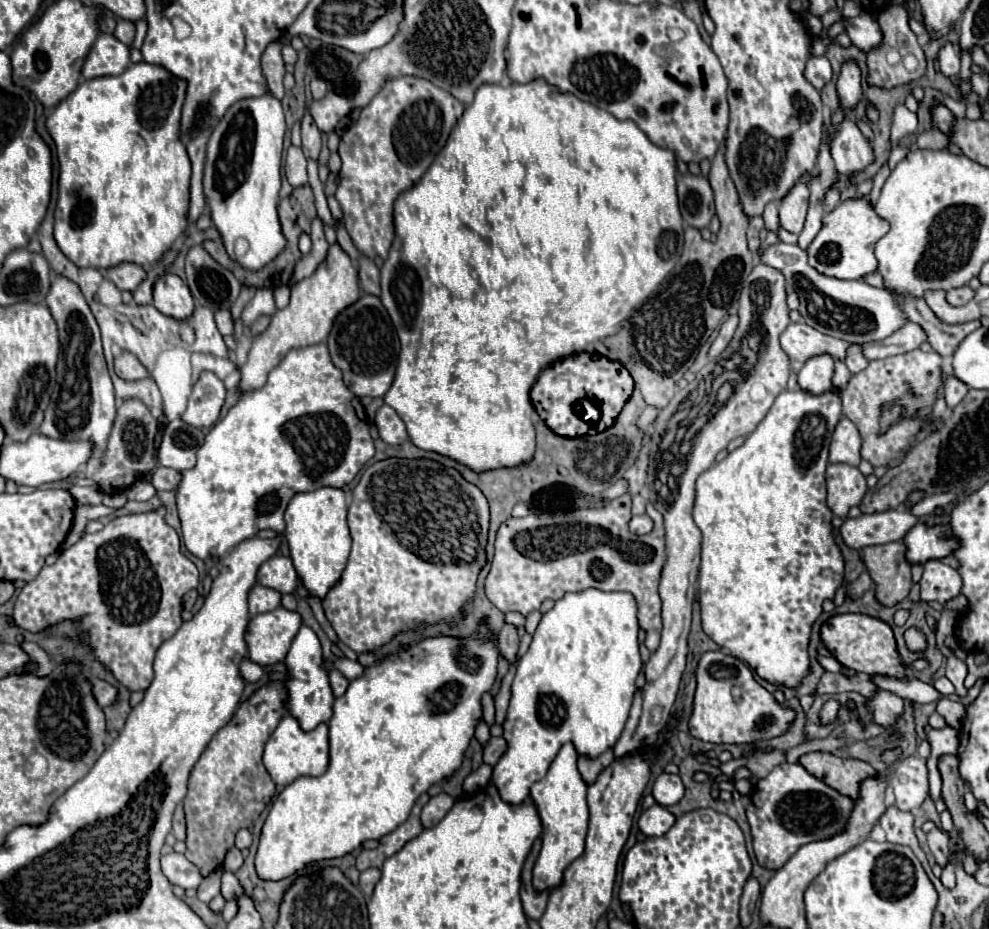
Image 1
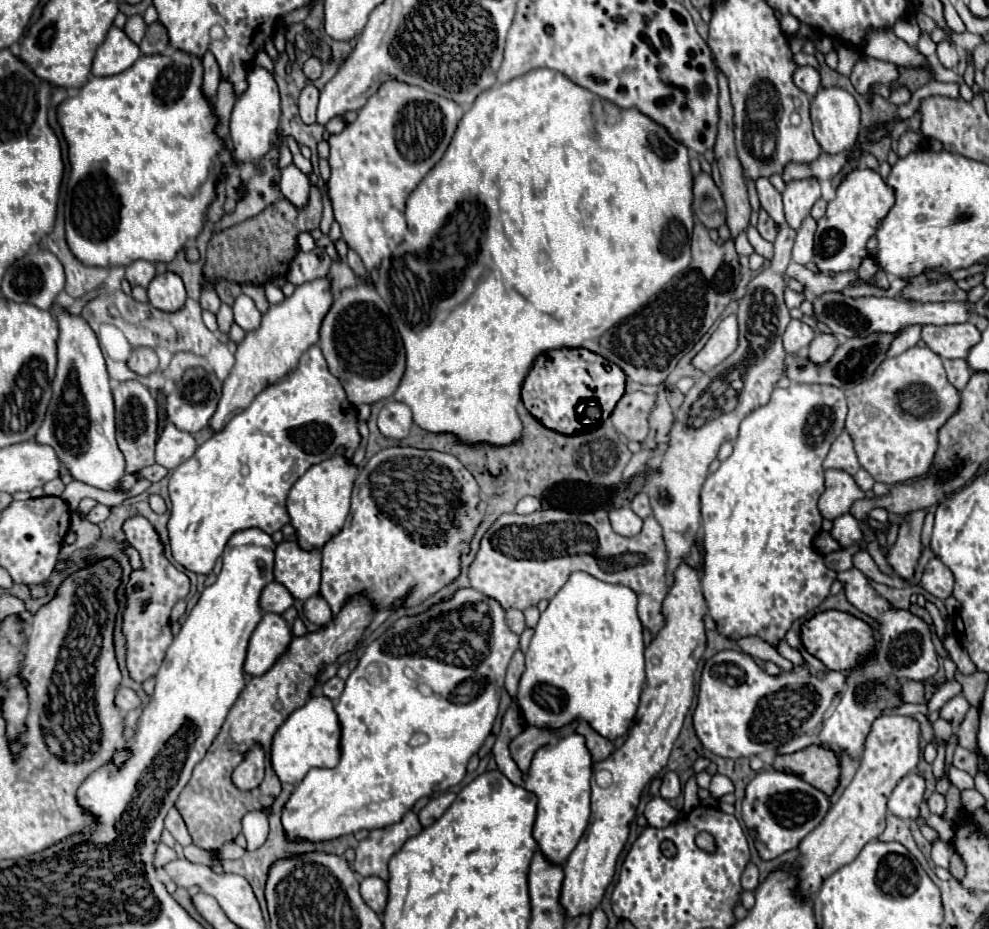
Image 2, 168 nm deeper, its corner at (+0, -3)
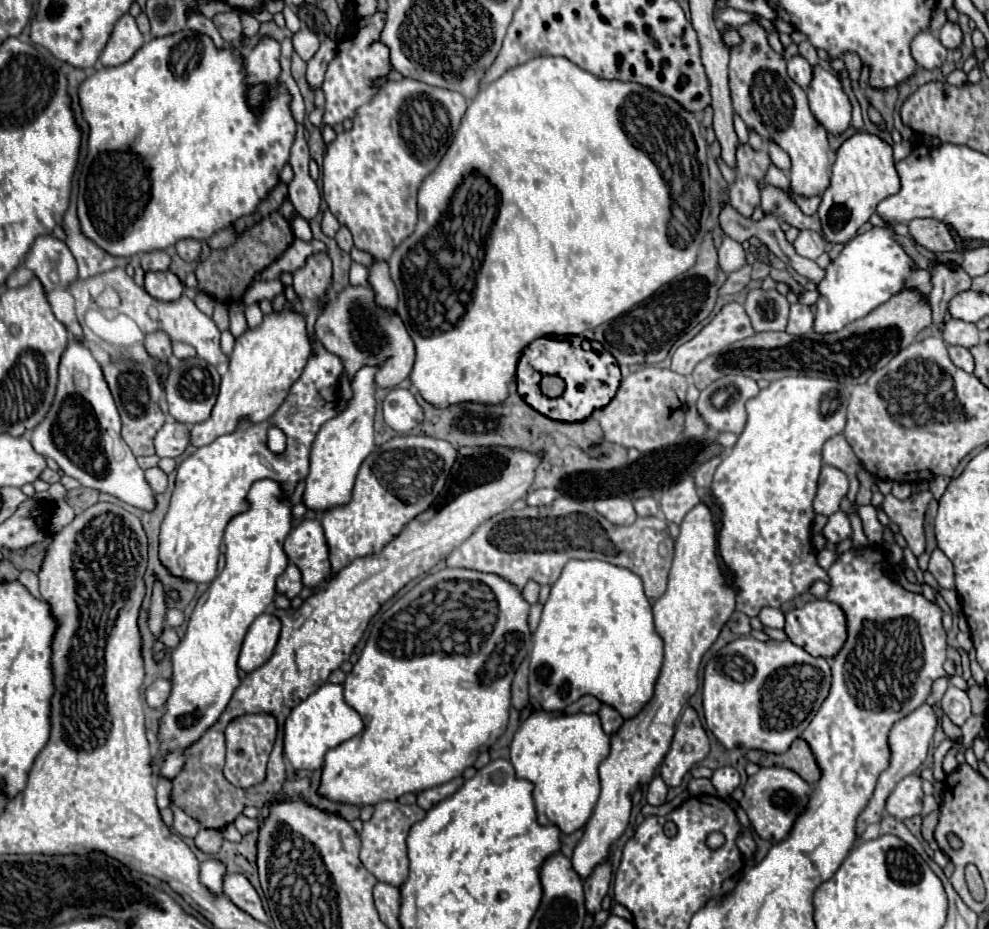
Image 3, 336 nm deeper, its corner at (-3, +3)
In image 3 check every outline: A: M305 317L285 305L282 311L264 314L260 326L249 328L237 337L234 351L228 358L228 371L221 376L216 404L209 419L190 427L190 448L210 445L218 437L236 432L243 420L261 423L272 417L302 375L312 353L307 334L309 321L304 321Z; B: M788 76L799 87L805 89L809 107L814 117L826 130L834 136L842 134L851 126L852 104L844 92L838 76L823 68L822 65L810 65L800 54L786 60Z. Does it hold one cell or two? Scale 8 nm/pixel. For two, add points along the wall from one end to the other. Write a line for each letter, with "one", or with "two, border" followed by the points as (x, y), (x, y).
A: one
B: two, border (813, 66), (811, 78), (807, 90)

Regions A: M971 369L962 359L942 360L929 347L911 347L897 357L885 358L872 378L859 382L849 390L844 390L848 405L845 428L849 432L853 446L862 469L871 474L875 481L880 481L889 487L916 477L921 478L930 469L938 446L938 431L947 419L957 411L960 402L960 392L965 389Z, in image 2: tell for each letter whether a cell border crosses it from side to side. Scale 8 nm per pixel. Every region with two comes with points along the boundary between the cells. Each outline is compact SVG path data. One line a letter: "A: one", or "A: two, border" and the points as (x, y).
A: two, border (942, 360), (946, 379), (959, 392)

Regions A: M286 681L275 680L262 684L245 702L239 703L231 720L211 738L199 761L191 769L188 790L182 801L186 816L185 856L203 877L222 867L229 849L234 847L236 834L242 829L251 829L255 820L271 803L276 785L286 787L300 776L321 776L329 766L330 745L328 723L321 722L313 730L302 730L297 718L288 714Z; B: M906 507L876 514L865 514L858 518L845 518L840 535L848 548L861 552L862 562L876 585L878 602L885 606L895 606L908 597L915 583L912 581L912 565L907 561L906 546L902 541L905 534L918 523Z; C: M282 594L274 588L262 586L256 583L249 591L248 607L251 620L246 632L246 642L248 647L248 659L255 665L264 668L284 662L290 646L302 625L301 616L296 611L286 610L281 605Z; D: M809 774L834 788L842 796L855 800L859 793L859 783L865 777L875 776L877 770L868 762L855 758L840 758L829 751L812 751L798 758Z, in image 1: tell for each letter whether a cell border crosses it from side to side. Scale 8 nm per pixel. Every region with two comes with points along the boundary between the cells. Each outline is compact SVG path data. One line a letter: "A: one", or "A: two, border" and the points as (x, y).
A: two, border (287, 714), (278, 722), (266, 739), (261, 757), (261, 761), (275, 785)
B: two, border (901, 540), (868, 545), (861, 551)
C: two, border (281, 606), (268, 611), (262, 611), (252, 617)
D: one

